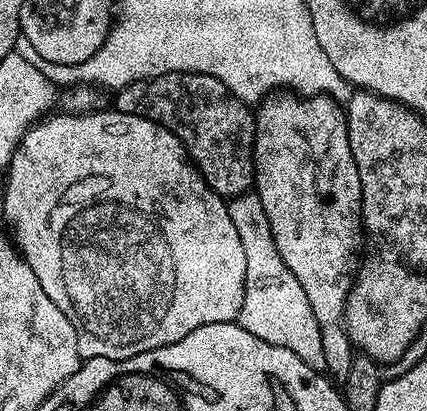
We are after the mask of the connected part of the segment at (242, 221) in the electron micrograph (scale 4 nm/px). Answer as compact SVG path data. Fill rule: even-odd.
M256 191L244 192L242 196L232 197L228 201L231 222L235 222L235 230L239 230L239 242L243 242L243 255L247 257L247 278L239 323L247 334L255 334L255 338L263 338L263 342L271 342L271 346L283 346L291 350L307 366L318 370L325 367L323 354L323 338L319 322L315 322L315 314L311 310L311 302L307 302L307 294L303 294L303 286L295 279L295 274L283 266L283 258L279 258L279 250L275 250L275 238L271 234L271 222L267 222L267 210L263 210L263 202L259 202Z

